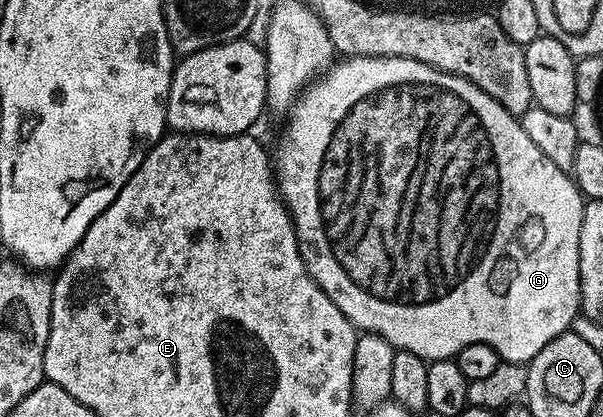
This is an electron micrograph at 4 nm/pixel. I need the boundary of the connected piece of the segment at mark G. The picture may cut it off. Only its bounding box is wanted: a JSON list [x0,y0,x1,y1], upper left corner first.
[272,56,584,366]

